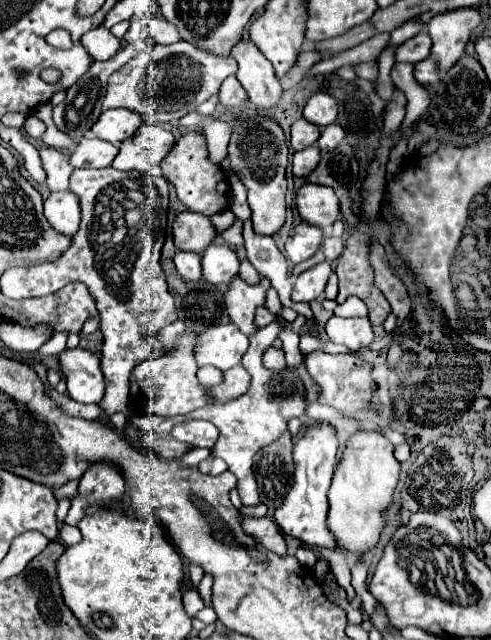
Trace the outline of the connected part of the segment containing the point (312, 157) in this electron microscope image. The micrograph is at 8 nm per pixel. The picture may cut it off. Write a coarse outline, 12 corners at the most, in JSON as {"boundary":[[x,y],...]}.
{"boundary":[[319,148],[293,154],[293,174],[307,176],[319,164]]}

